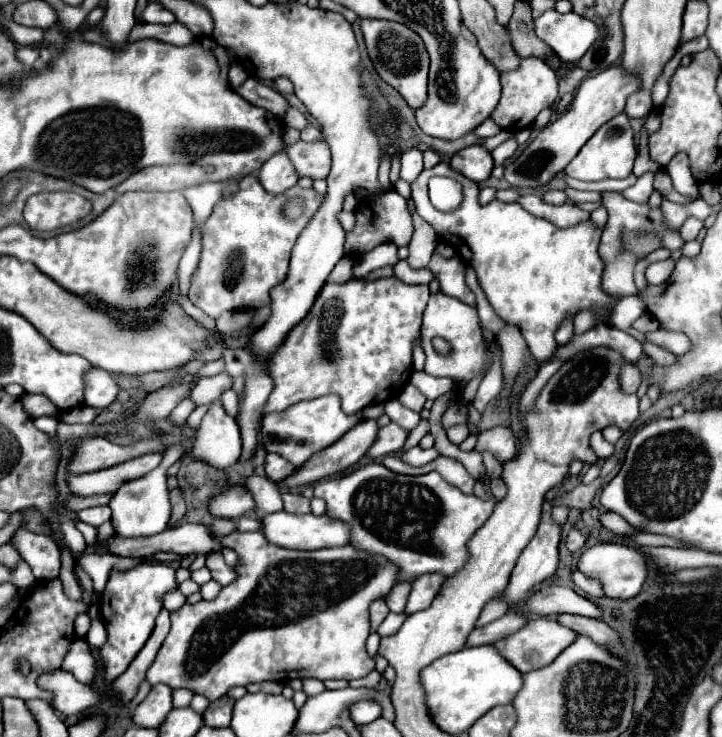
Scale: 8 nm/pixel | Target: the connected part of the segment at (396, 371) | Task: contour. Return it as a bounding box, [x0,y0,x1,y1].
[265,276,429,414]

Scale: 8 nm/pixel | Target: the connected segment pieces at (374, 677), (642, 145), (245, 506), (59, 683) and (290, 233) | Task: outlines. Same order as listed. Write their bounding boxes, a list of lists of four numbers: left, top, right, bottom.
[[349,670,381,688],[633,126,657,176],[209,486,253,520],[37,668,101,716],[189,176,323,318]]

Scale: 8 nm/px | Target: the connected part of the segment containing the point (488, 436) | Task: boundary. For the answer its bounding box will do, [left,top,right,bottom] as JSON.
[475,426,515,462]

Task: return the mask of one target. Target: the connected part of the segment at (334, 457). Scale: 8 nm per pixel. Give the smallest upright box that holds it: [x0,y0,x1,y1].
[281,420,379,488]

